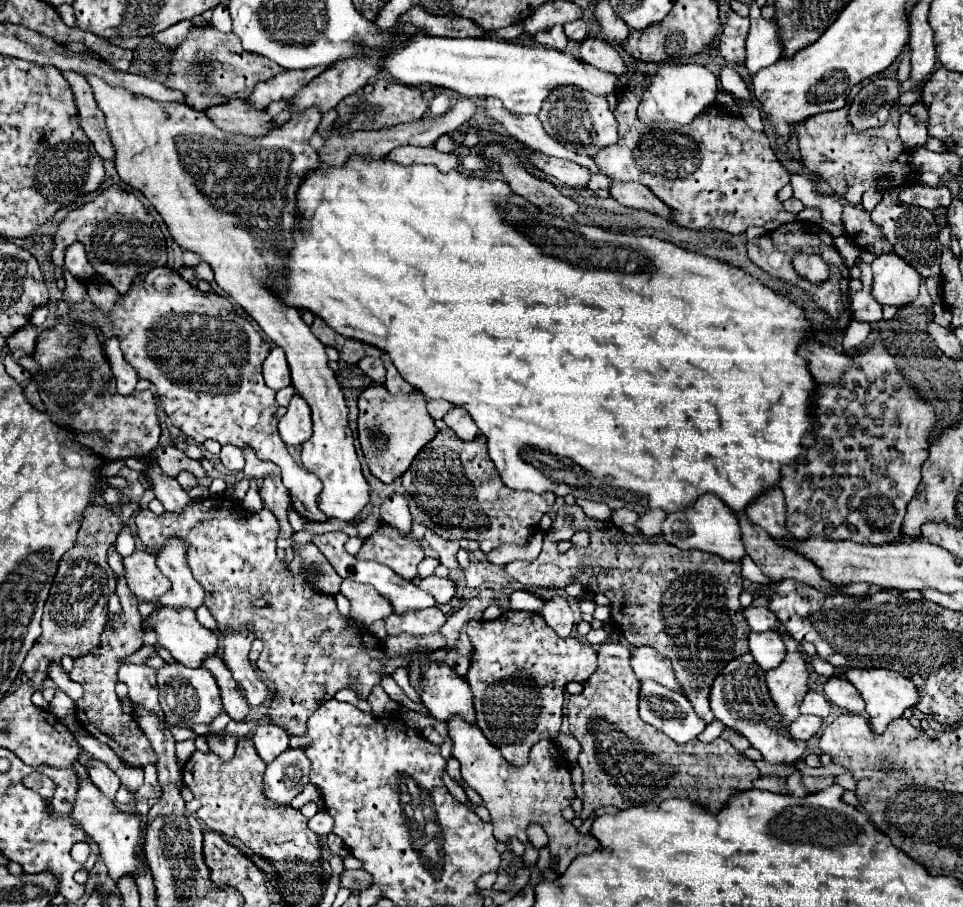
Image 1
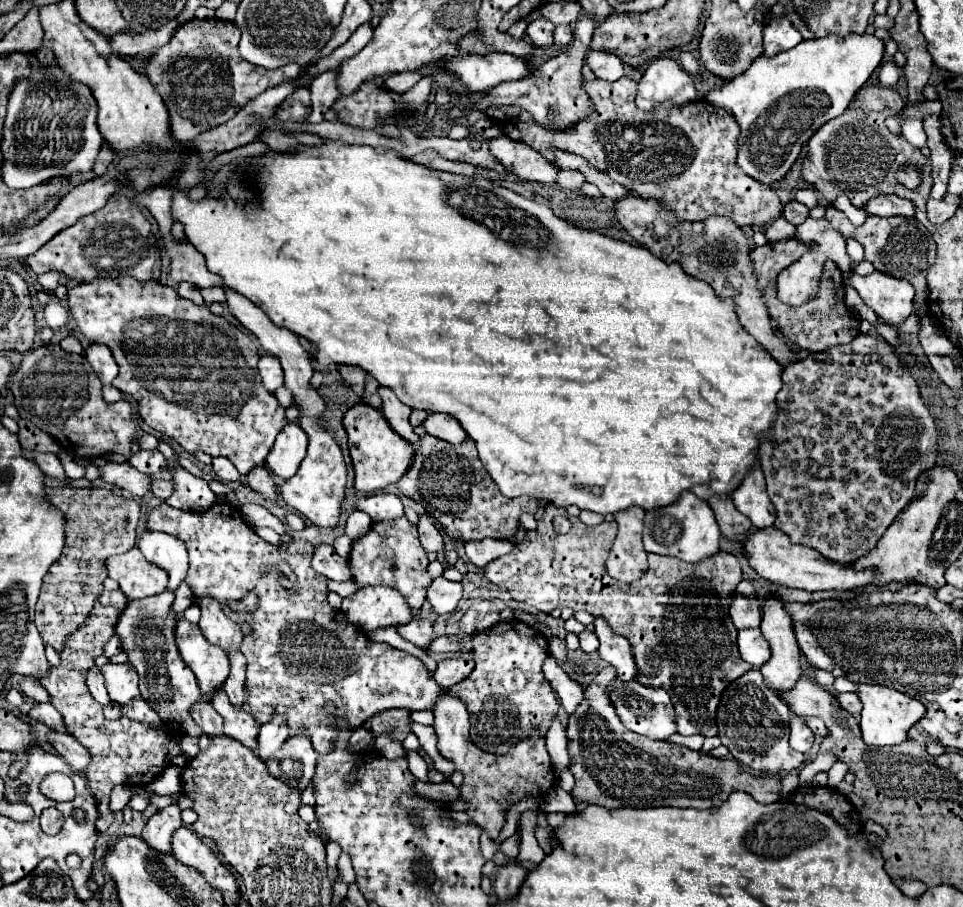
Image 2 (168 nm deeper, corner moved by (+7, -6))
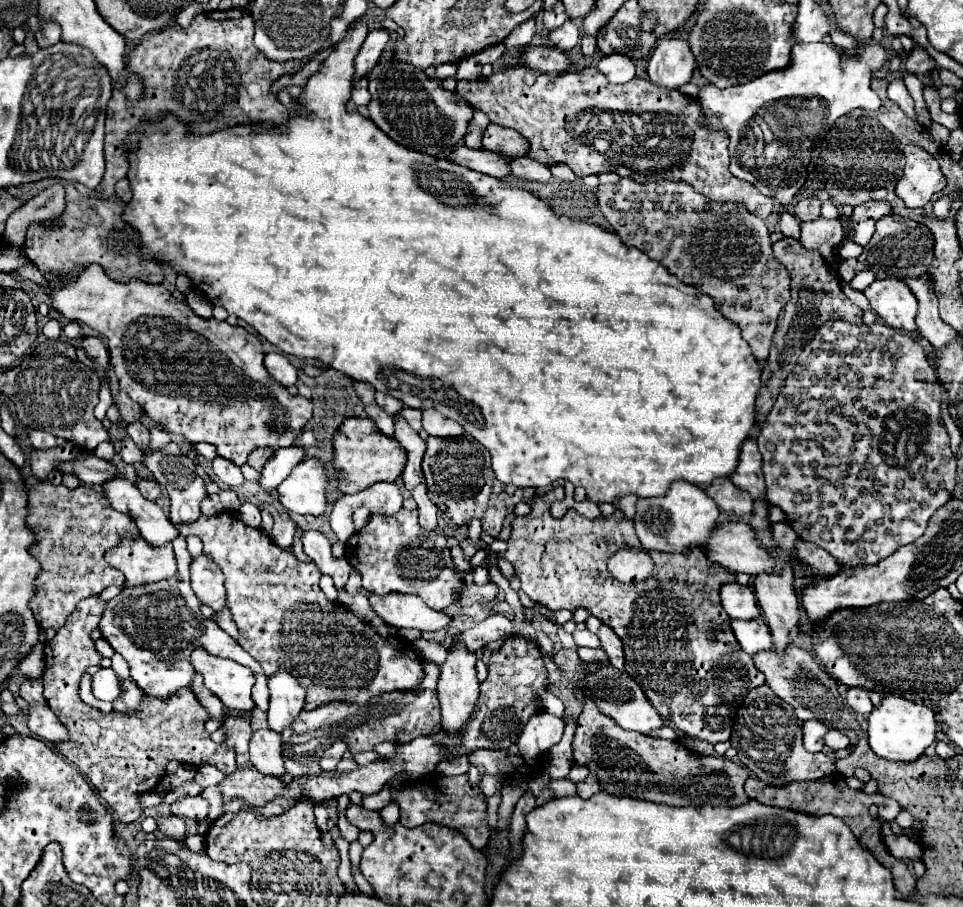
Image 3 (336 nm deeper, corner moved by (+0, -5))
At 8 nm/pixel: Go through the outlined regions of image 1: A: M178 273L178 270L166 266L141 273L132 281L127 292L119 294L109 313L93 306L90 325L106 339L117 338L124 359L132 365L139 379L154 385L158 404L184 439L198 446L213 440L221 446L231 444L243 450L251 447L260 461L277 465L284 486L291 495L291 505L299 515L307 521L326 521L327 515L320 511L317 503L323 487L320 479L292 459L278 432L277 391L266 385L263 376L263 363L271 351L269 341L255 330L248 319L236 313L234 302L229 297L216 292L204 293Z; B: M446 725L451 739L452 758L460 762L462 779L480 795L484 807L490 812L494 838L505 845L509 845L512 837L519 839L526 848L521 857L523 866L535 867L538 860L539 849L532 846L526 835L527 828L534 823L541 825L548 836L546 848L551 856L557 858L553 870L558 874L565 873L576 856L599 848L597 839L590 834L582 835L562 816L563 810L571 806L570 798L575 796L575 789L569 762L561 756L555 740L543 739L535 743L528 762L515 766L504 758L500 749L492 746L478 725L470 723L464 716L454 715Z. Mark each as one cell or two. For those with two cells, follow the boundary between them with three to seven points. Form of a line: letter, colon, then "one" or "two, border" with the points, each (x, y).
A: one
B: one

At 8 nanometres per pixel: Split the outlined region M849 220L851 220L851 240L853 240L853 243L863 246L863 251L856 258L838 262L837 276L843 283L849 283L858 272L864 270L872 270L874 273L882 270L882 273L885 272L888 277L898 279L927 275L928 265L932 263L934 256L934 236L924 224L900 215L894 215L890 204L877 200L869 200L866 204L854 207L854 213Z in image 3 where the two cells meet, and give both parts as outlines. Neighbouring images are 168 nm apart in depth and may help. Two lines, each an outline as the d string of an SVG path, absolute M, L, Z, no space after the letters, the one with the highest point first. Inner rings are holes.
M869 200L866 204L854 207L851 220L851 240L859 246L866 246L874 235L875 225L880 218L892 214L890 204L884 201Z
M887 214L875 225L874 235L863 247L862 253L856 258L843 260L839 263L838 277L843 283L849 283L858 272L872 270L888 274L888 277L905 279L927 275L928 265L934 256L934 236L929 228L915 220L900 215Z

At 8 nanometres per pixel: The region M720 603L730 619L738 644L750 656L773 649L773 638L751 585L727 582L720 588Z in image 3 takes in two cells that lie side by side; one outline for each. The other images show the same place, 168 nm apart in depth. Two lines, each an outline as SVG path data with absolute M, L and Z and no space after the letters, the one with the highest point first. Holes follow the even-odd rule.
M727 582L720 588L720 603L729 618L751 620L761 615L761 608L751 585Z
M762 615L751 620L731 618L730 628L742 650L750 656L773 649L773 638Z

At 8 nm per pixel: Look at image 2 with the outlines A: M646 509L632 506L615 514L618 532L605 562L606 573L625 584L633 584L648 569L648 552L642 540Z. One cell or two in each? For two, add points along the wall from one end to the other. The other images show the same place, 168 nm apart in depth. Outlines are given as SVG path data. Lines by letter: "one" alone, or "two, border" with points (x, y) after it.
A: one

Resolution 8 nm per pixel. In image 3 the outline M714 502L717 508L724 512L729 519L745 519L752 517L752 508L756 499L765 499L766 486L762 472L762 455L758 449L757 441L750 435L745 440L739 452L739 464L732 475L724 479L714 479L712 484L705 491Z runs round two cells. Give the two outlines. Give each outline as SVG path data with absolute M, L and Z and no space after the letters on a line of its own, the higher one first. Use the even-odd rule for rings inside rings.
M750 435L742 443L739 452L739 464L729 477L730 481L741 491L748 492L753 501L765 499L766 486L762 472L762 455L760 455L754 436Z
M730 477L714 479L705 492L729 519L749 520L752 517L753 499L748 492L735 486Z

